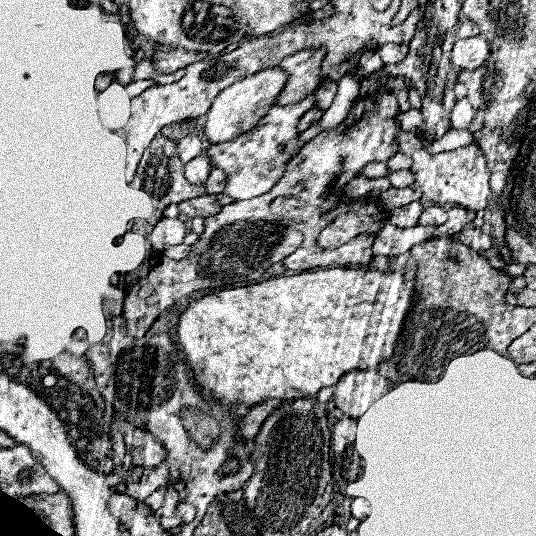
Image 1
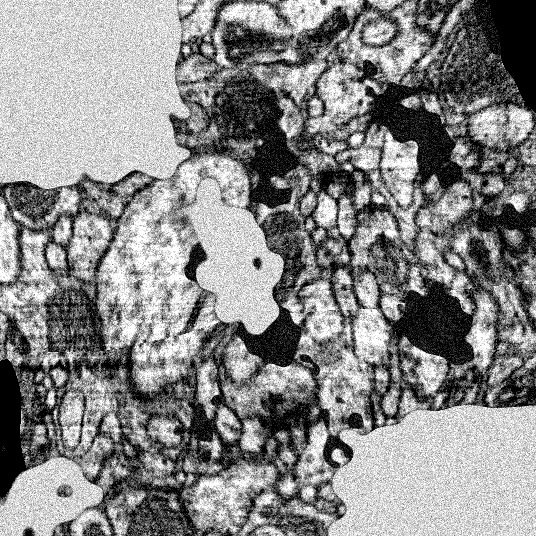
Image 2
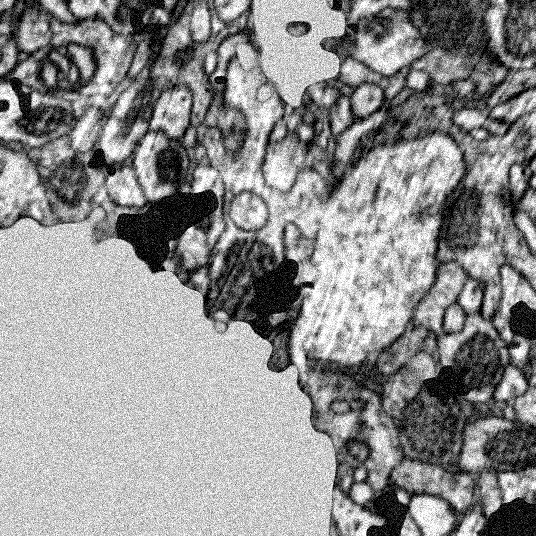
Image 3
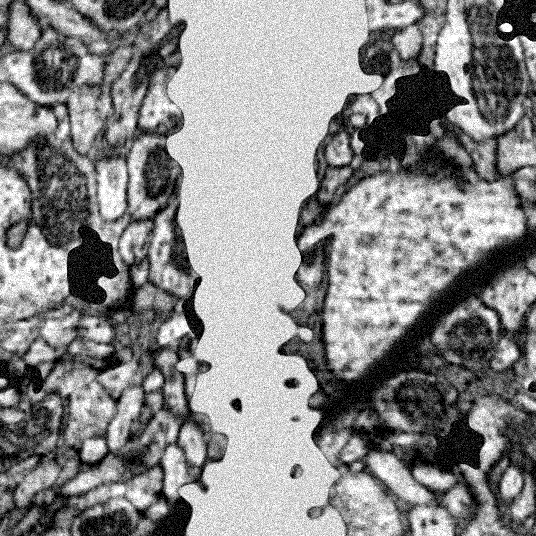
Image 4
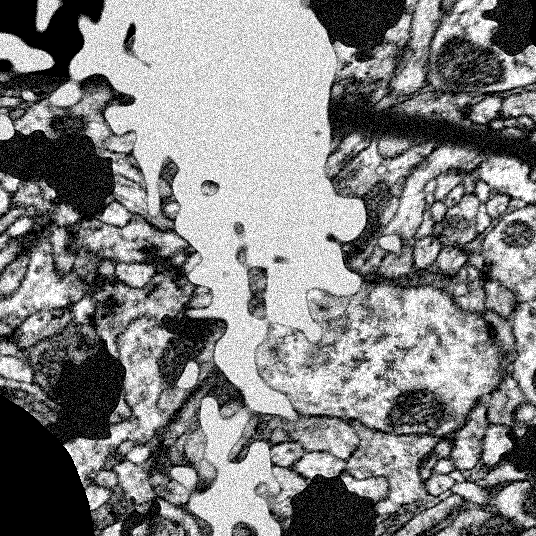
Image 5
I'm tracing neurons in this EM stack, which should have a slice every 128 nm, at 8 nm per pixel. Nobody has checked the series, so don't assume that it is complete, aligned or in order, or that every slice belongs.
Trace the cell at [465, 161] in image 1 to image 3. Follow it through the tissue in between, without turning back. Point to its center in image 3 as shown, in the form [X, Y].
[388, 42]

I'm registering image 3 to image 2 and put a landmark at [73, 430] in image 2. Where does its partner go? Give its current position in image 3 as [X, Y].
[521, 126]

